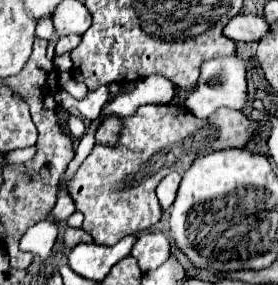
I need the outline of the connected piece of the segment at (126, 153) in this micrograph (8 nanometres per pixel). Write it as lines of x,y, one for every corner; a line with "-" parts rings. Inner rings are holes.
174,102
140,106
136,114
122,118
122,130
120,130
118,142
114,146
96,142
92,152
86,156
86,160
76,170
76,174
68,182
62,180
60,188
64,188
72,196
76,210
84,214
82,228
88,230
94,242
96,244
116,244
124,236
146,230
160,220
162,208
160,208
160,202
154,190
164,176
168,176
170,172
180,172
180,174
186,172
192,160
206,156
210,152
224,150
224,148
244,148
250,140
258,136
262,136
262,124
250,120
248,116
232,108
218,108
212,116
200,120
192,116
192,112
188,112
184,106
178,106

